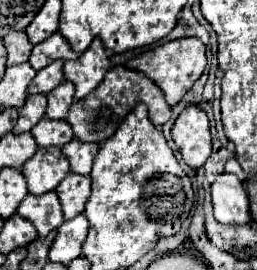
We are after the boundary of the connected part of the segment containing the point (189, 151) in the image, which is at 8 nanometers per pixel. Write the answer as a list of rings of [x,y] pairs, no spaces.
[[[188,105],[172,127],[172,139],[190,167],[202,167],[212,153],[208,115],[198,105]]]

